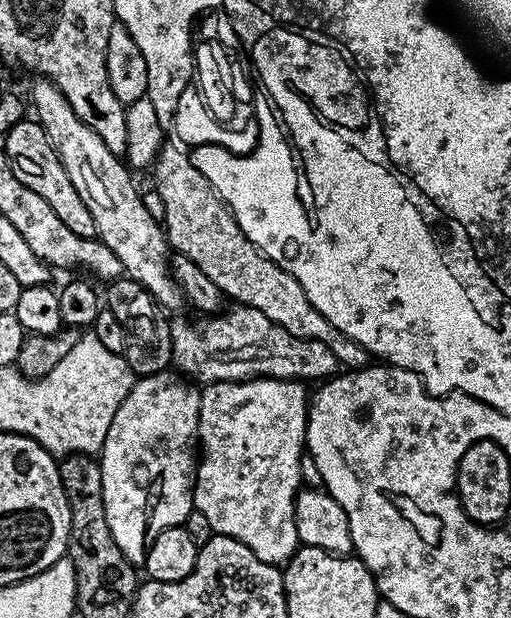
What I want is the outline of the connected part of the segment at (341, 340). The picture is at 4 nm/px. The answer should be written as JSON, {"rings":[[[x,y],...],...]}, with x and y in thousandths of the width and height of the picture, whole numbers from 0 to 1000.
{"rings":[[[317,233],[307,256],[299,259],[297,304],[319,322],[323,348],[319,369],[325,385],[352,414],[374,419],[432,468],[450,489],[481,494],[499,503],[515,503],[523,516],[546,523],[554,536],[569,536],[585,549],[609,549],[640,555],[659,578],[661,592],[677,599],[710,597],[724,589],[726,574],[708,558],[699,558],[679,542],[671,542],[601,484],[593,464],[554,432],[546,432],[528,416],[509,409],[476,380],[456,343],[413,298],[382,270],[378,254],[352,241],[352,233]]]}

